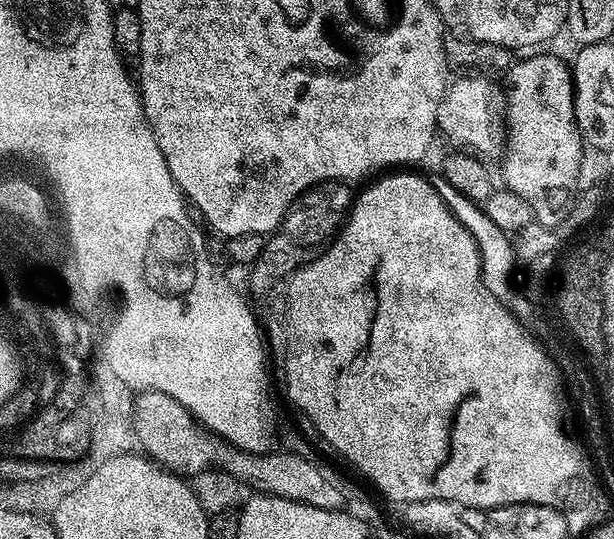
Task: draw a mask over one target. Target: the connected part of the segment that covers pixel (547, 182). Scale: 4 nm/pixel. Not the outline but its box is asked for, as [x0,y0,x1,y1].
[501,52,583,227]

